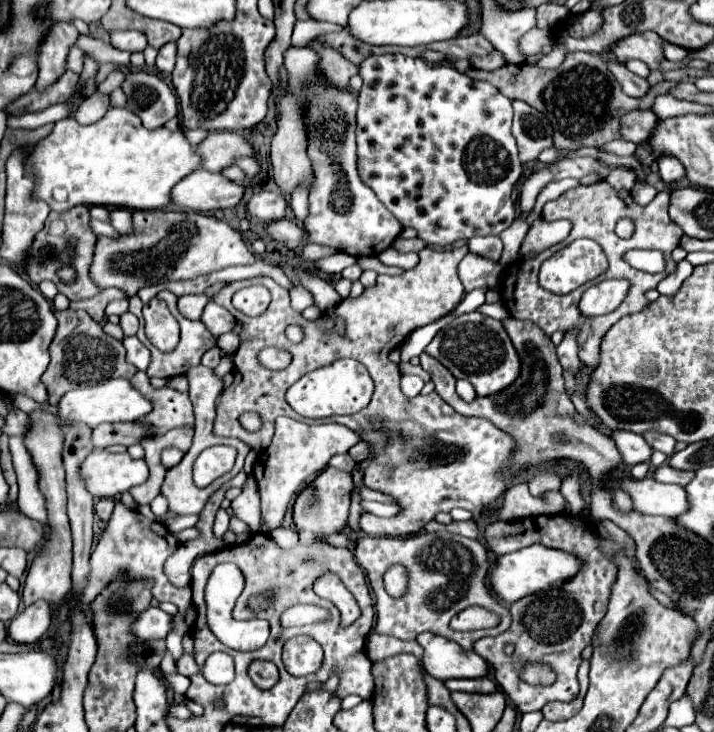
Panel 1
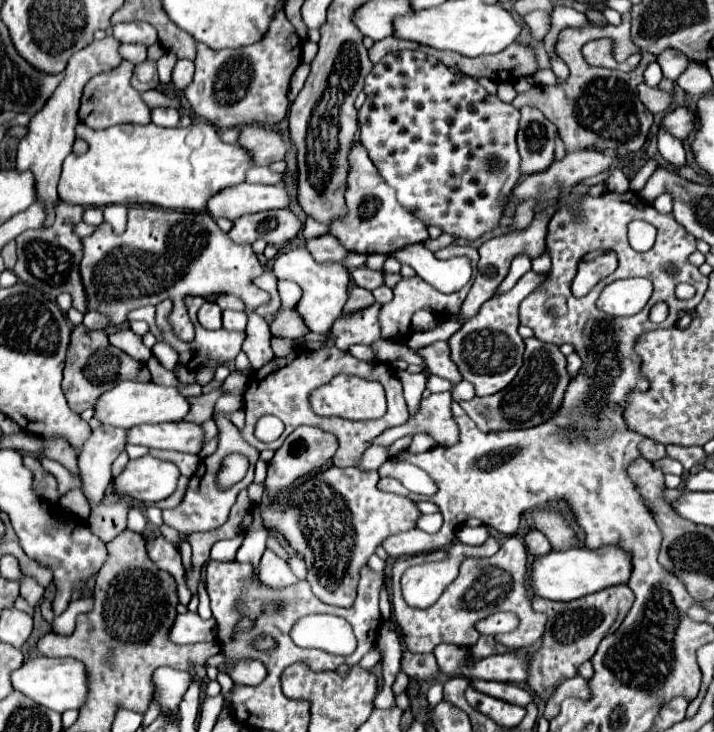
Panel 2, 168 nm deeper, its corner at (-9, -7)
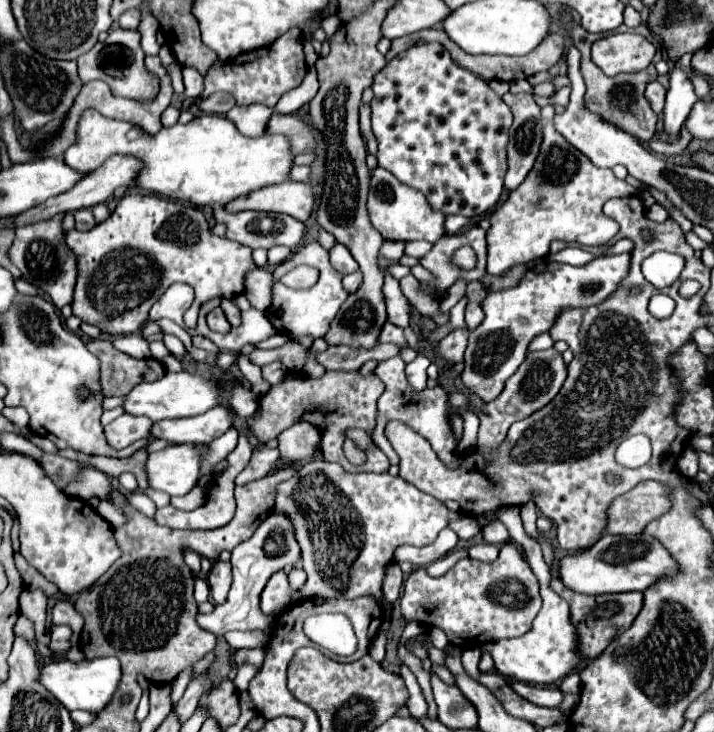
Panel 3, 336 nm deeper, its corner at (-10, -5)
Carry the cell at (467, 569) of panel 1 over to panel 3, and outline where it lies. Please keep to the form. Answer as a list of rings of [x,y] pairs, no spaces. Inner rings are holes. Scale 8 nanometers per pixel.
[[[506,542],[500,548],[500,556],[490,564],[462,558],[438,578],[430,576],[426,568],[416,568],[404,582],[400,606],[406,622],[426,624],[432,614],[432,626],[442,628],[450,644],[468,648],[470,644],[478,646],[526,634],[542,606],[542,598],[524,552],[514,542]]]

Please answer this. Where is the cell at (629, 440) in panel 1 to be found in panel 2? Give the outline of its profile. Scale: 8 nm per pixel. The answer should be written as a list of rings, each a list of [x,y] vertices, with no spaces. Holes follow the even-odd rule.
[[[663,458],[659,462],[653,462],[653,466],[661,468],[665,474],[677,474],[677,476],[683,476],[685,474],[685,468],[681,466],[681,462],[671,460],[671,458]]]

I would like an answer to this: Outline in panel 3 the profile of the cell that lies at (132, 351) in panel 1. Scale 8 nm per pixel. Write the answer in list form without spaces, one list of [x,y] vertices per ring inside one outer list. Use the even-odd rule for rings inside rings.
[[[166,334],[162,342],[166,344],[166,348],[170,350],[170,354],[172,354],[172,356],[176,356],[176,358],[186,358],[186,356],[188,356],[186,346],[184,346],[176,336],[168,336],[168,334]]]

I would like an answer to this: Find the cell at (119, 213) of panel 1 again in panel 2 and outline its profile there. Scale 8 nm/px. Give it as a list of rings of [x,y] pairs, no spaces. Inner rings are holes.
[[[121,204],[105,206],[103,214],[105,214],[105,222],[109,222],[117,234],[121,234],[125,230],[125,224],[127,224],[127,206],[121,206]]]

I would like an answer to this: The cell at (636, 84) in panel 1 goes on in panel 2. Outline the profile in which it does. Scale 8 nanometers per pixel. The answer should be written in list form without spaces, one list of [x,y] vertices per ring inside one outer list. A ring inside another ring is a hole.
[[[641,84],[637,90],[639,90],[641,102],[645,104],[645,108],[647,108],[651,114],[663,112],[663,110],[671,104],[671,100],[673,100],[673,94],[663,92],[663,90],[659,90],[659,88],[651,88],[651,86],[647,86],[647,84]]]

